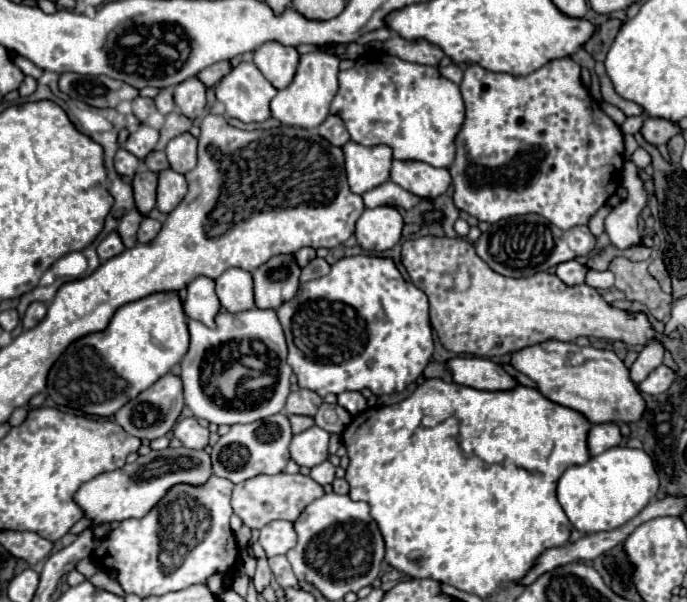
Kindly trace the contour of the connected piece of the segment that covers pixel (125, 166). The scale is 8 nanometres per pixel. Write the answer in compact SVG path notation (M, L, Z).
M117 150L117 154L115 154L115 170L117 170L117 174L119 176L129 176L129 178L133 178L133 174L139 170L139 164L141 164L141 160L137 158L137 156L133 156L133 154L129 154L127 150Z

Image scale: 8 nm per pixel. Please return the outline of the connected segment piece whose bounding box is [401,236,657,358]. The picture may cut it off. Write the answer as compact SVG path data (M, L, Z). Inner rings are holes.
M421 236L405 240L401 246L401 262L411 282L429 298L431 324L441 344L455 354L493 358L547 340L575 342L579 336L619 340L629 346L647 346L657 340L657 332L647 314L615 308L591 286L565 286L551 272L529 278L501 276L473 254L473 244L465 238ZM461 264L469 266L471 272L471 288L467 292L457 292L451 280L451 272Z

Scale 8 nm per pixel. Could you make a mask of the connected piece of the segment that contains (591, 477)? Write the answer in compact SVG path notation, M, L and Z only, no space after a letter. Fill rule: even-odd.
M615 446L583 466L569 466L557 484L557 498L569 522L583 534L615 530L635 518L657 494L659 478L645 450Z

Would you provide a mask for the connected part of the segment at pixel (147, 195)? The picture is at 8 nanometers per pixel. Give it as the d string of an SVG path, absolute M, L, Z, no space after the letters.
M141 170L133 178L133 192L135 192L135 206L137 210L147 216L151 208L155 208L155 192L157 192L157 172Z

